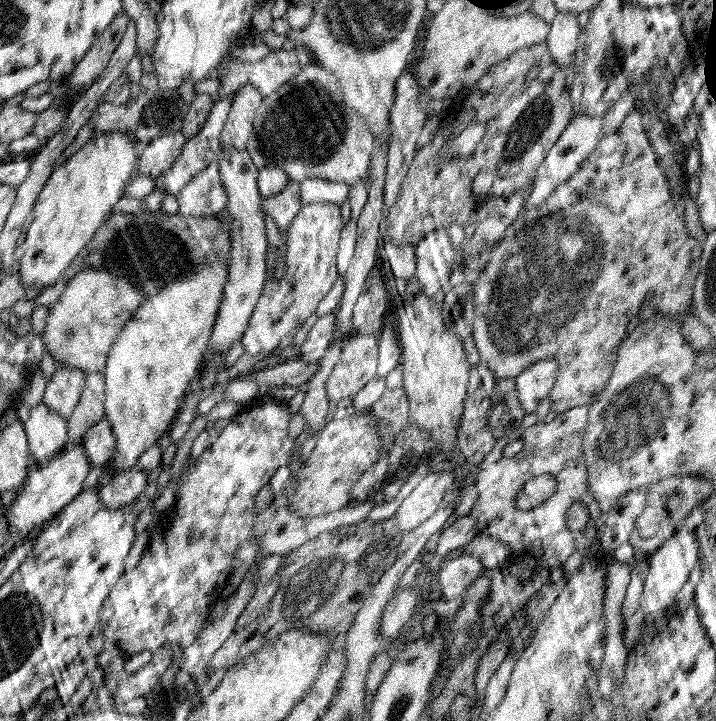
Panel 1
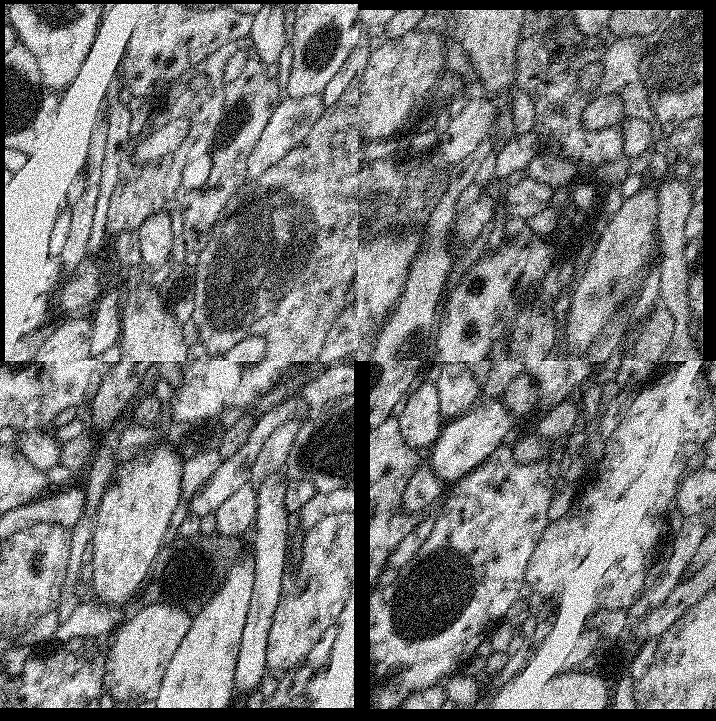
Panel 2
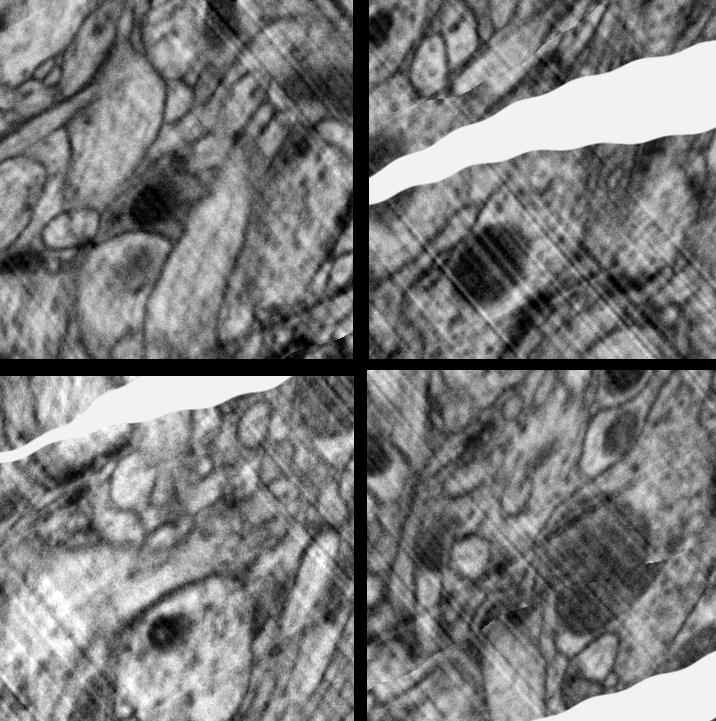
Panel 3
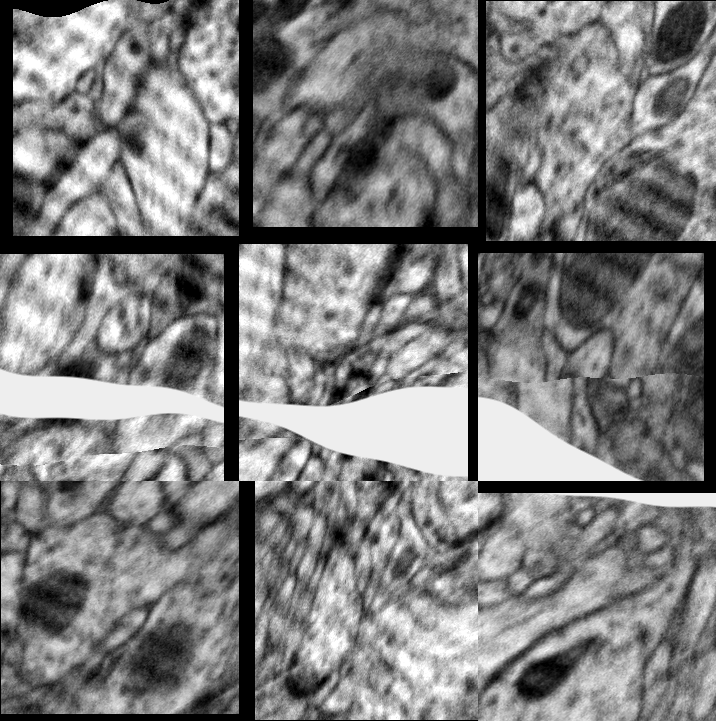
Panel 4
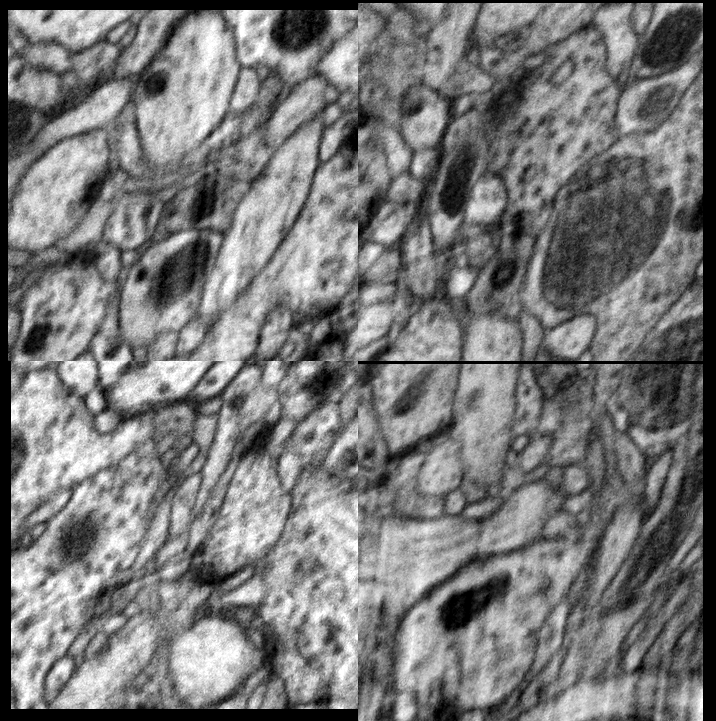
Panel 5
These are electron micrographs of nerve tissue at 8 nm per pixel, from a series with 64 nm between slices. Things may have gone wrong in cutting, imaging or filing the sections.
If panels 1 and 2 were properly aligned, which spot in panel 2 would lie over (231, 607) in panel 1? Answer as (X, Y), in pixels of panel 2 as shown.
(670, 568)

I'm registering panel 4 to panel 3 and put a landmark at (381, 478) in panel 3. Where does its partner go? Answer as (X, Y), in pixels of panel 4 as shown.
(447, 100)

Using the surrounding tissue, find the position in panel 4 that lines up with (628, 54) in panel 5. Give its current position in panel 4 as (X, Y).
(637, 53)

